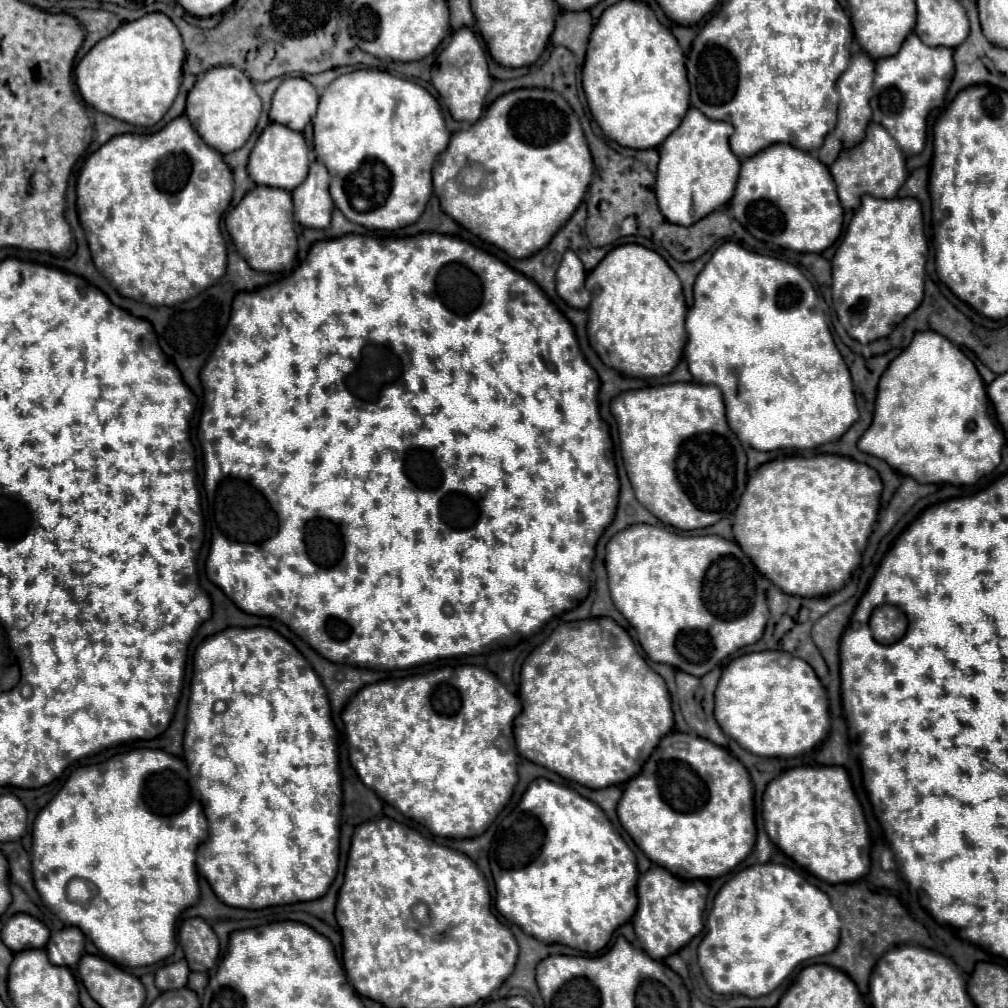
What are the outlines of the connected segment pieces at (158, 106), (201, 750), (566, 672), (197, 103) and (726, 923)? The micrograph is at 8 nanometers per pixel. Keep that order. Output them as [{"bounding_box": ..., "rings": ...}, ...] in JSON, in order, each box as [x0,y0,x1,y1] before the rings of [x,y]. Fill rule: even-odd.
[{"bounding_box":[76,12,184,126],"rings":[[[150,12],[138,20],[124,22],[116,32],[102,38],[76,66],[76,86],[82,98],[98,112],[118,120],[154,126],[172,106],[184,62],[184,44],[174,22],[162,12]]]},{"bounding_box":[184,626,342,910],"rings":[[[256,626],[256,628],[226,628],[218,634],[208,636],[194,652],[194,676],[192,676],[192,694],[188,702],[188,718],[184,734],[184,759],[191,776],[190,785],[194,798],[204,806],[204,814],[208,818],[210,836],[198,848],[196,866],[198,872],[210,882],[214,894],[228,906],[260,910],[278,904],[294,904],[316,900],[326,894],[328,886],[336,878],[338,872],[338,834],[340,834],[340,802],[342,802],[342,786],[338,776],[338,756],[334,742],[334,724],[330,718],[330,704],[326,698],[326,690],[310,666],[310,662],[278,632],[272,628]],[[214,702],[226,702],[224,712],[214,712]]]},{"bounding_box":[514,618,674,788],"rings":[[[588,618],[558,626],[522,664],[520,702],[522,712],[514,718],[518,754],[588,788],[628,782],[640,772],[660,738],[672,732],[674,726],[664,678],[646,664],[628,632],[612,618]]]},{"bounding_box":[186,66,262,154],"rings":[[[214,66],[214,68],[206,70],[204,74],[200,74],[194,88],[188,92],[188,100],[186,100],[186,116],[188,116],[190,124],[202,136],[202,140],[208,146],[216,148],[220,154],[240,150],[246,144],[246,140],[250,138],[250,134],[254,132],[254,128],[258,124],[260,110],[262,110],[262,102],[254,90],[254,82],[236,66]]]},{"bounding_box":[698,864,840,998],"rings":[[[754,864],[728,880],[714,898],[708,932],[698,946],[698,964],[704,980],[716,994],[744,994],[758,998],[770,994],[804,960],[828,954],[840,938],[840,920],[830,898],[804,876],[784,864]]]}]

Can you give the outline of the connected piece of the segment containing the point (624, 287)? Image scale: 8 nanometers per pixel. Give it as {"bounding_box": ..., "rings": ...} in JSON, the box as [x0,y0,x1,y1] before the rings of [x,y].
{"bounding_box":[586,244,687,378],"rings":[[[638,244],[618,246],[608,252],[592,272],[588,272],[586,288],[592,294],[592,302],[588,306],[588,340],[606,366],[628,376],[652,378],[668,374],[678,364],[686,344],[687,306],[678,276],[660,254]]]}

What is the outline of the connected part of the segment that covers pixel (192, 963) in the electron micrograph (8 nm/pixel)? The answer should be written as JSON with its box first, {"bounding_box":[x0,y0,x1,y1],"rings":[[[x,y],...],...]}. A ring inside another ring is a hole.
{"bounding_box":[178,918,220,972],"rings":[[[202,918],[184,920],[178,938],[190,970],[206,972],[216,966],[220,944],[214,930]]]}

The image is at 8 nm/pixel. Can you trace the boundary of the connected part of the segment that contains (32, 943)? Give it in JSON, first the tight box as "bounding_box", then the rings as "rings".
{"bounding_box":[2,914,50,952],"rings":[[[14,914],[2,928],[2,940],[12,952],[20,952],[24,948],[44,948],[48,942],[50,930],[30,914]]]}

